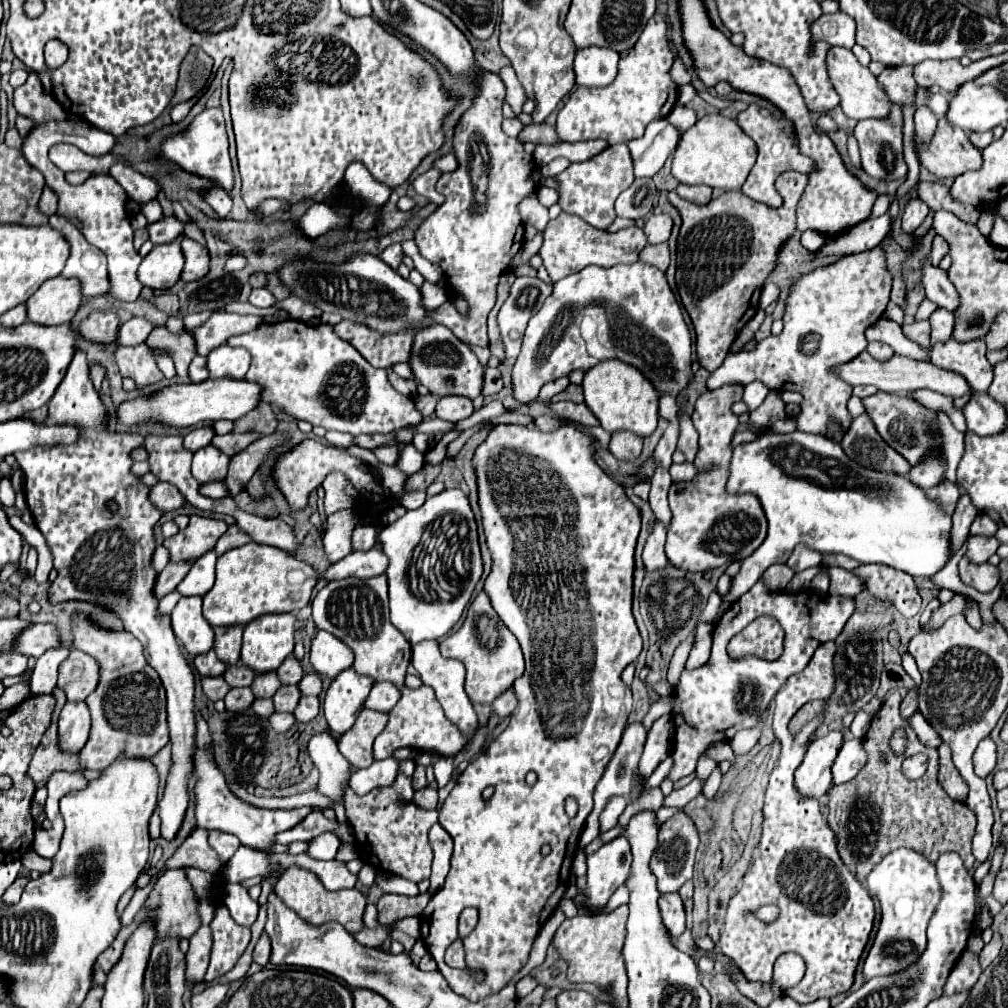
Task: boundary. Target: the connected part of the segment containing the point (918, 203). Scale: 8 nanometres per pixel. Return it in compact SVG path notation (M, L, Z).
M920 197L908 199L908 203L904 205L904 213L902 213L902 229L908 235L912 235L922 225L922 221L928 215L928 211L930 211L928 205Z

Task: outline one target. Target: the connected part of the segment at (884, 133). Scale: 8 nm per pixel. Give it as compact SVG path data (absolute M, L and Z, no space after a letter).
M892 105L890 119L864 119L858 121L854 127L854 135L860 145L860 159L862 167L868 175L884 181L894 181L902 179L908 173L908 167L904 163L904 153L902 153L902 109L898 105Z

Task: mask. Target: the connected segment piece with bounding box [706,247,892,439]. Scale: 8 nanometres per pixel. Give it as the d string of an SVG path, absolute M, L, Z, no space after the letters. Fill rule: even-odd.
M882 247L846 255L838 259L834 265L812 271L810 275L798 279L798 283L790 291L786 313L784 313L784 331L774 339L758 341L758 345L750 351L728 355L724 359L724 365L718 367L708 377L706 381L708 391L714 391L726 383L748 385L756 379L762 381L772 391L798 391L802 395L802 403L800 403L800 415L796 415L796 429L804 433L818 433L818 435L834 439L834 435L828 433L830 423L838 423L842 431L850 429L852 417L846 409L846 403L852 397L852 385L842 381L832 369L846 361L852 361L854 357L858 357L858 353L866 349L868 341L864 337L864 331L884 313L890 301L890 289L892 289L892 275L886 269L886 255ZM808 335L816 335L816 345L802 345L802 341Z

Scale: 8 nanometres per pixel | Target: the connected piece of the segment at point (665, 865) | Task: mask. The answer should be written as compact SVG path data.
M678 811L674 817L670 817L658 831L658 849L654 851L654 857L650 861L650 871L654 873L658 881L658 891L660 895L674 893L678 891L688 879L692 879L692 867L694 867L694 855L698 847L698 831L692 823L692 819L684 813Z

